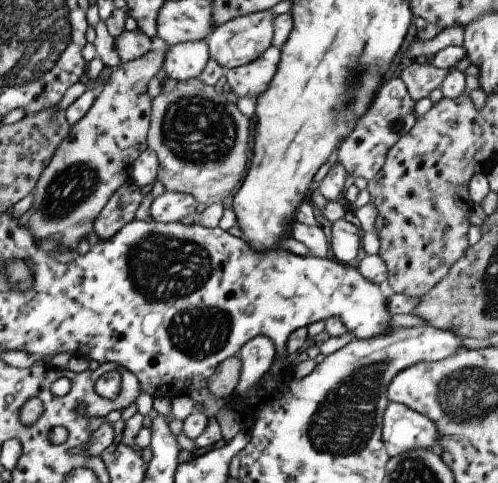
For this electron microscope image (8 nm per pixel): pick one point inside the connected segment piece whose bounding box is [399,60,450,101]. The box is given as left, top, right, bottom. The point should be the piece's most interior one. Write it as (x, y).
(420, 77)

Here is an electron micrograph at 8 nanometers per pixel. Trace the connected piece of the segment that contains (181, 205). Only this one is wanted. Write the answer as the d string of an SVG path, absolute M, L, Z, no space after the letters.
M163 191L150 204L150 216L158 223L179 223L183 216L195 213L198 202L189 193Z

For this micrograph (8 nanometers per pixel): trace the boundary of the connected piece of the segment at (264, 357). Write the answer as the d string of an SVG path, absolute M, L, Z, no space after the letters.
M254 336L238 352L240 358L239 380L235 391L244 396L248 388L259 382L259 378L270 370L275 355L272 340L266 336Z

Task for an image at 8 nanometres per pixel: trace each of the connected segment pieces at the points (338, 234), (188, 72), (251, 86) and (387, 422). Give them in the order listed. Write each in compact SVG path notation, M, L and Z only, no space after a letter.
M350 218L339 219L330 225L331 240L329 248L335 261L351 265L360 247L360 228Z
M204 40L177 43L166 48L161 68L169 79L187 80L199 76L209 58Z
M271 44L255 60L230 68L225 75L230 92L238 99L258 98L263 90L267 90L275 74L279 57L280 49Z
M387 403L382 412L382 431L380 432L383 446L389 457L401 454L409 449L429 447L437 451L439 447L439 438L436 436L434 422L431 422L426 416L412 411L410 408L399 403Z

